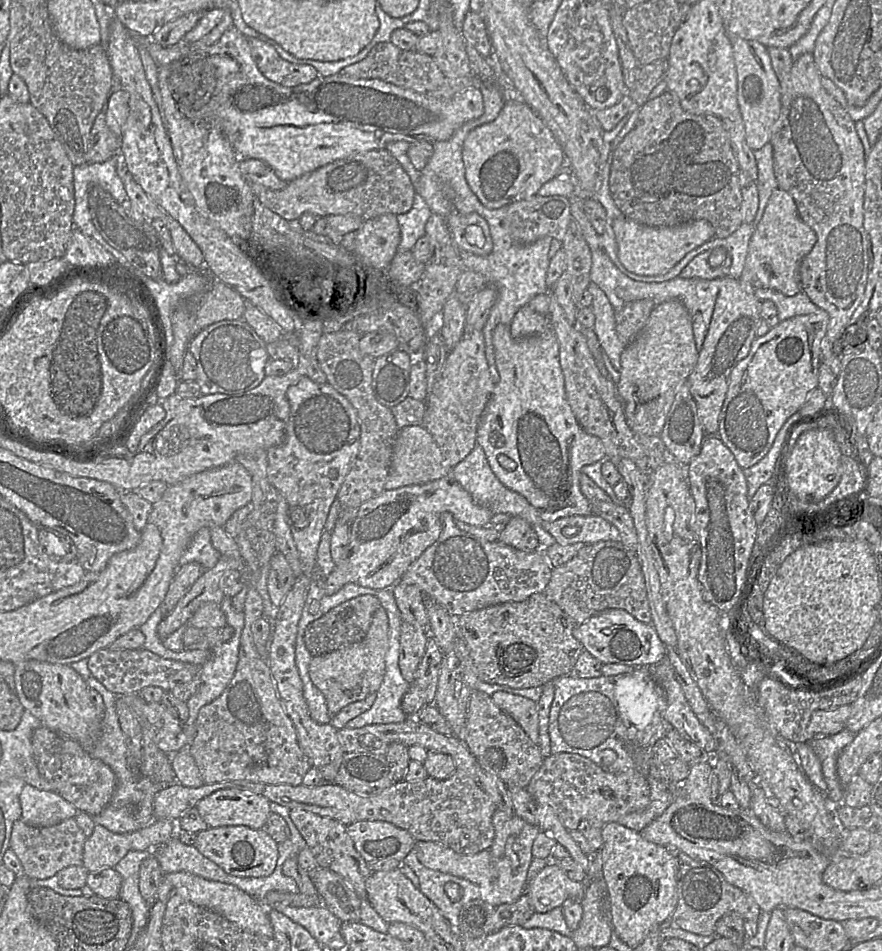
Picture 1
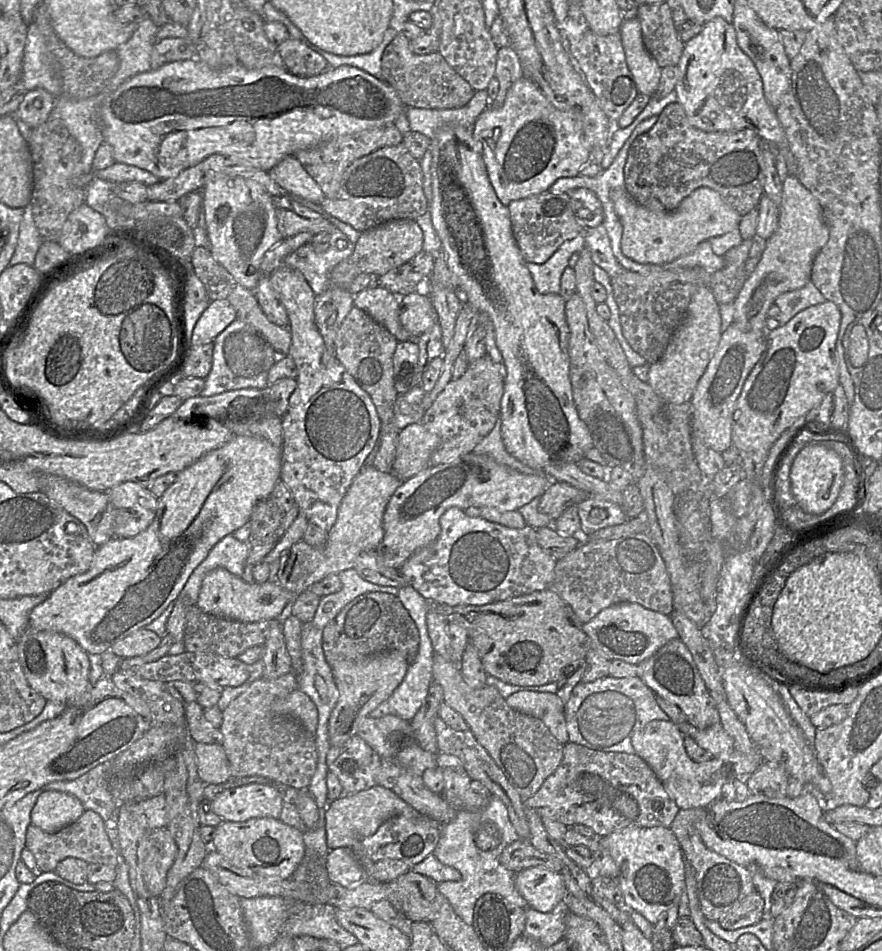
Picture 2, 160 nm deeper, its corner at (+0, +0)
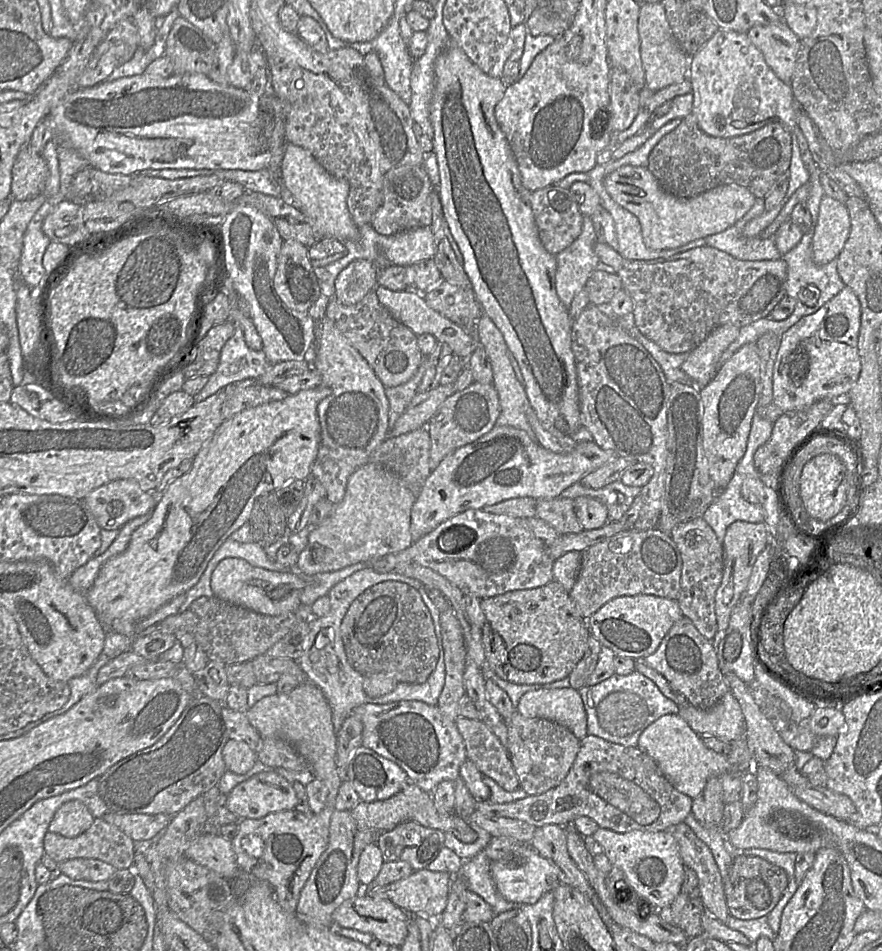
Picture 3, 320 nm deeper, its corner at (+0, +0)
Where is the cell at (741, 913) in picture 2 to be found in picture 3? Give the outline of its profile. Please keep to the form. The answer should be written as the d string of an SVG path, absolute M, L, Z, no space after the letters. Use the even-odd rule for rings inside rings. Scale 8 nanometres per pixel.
M735 853L724 884L729 914L741 920L767 916L788 888L790 880L784 869L761 857Z

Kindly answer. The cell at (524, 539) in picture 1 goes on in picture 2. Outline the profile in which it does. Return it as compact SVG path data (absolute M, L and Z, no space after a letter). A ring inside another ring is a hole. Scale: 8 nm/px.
M553 481L540 497L540 512L552 517L552 524L564 509L585 500L589 495L566 482Z

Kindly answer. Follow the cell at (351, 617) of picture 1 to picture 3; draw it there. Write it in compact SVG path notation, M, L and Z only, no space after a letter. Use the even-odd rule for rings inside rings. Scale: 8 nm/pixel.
M381 582L359 595L343 618L341 635L347 660L356 671L390 674L398 683L425 683L440 656L430 611L419 591L403 582Z

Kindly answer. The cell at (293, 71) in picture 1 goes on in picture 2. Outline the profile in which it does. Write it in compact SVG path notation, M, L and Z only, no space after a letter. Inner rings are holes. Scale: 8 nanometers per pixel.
M288 37L285 41L281 41L277 51L282 58L283 67L296 76L310 77L318 75L325 70L333 69L328 67L326 59L321 54L304 42L291 37Z

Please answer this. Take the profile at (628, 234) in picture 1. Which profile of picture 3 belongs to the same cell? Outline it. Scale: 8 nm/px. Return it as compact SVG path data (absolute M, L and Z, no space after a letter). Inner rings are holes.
M631 165L608 174L604 187L617 204L638 218L643 242L652 250L674 249L723 232L741 219L756 200L747 188L736 184L720 185L691 198L678 198L665 192L646 167Z

